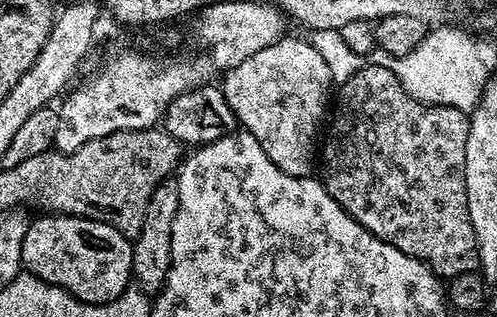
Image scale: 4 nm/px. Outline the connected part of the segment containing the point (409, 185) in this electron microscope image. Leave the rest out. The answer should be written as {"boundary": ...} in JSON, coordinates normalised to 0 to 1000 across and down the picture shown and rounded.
{"boundary":[[[724,205],[680,274],[678,293],[670,309],[670,344],[662,360],[662,394],[654,410],[654,432],[646,448],[646,498],[650,486],[650,549],[646,571],[658,590],[660,606],[680,631],[696,640],[698,612],[706,621],[712,653],[710,672],[746,735],[757,738],[761,751],[773,751],[783,770],[791,770],[807,795],[831,808],[839,820],[857,826],[879,864],[893,880],[911,883],[922,864],[946,864],[964,836],[962,795],[956,779],[956,751],[952,710],[944,688],[944,640],[938,628],[938,574],[936,574],[936,454],[944,432],[946,379],[942,350],[922,347],[903,334],[871,334],[843,312],[819,287],[811,265],[809,243],[795,233],[779,208],[736,208]]]}

